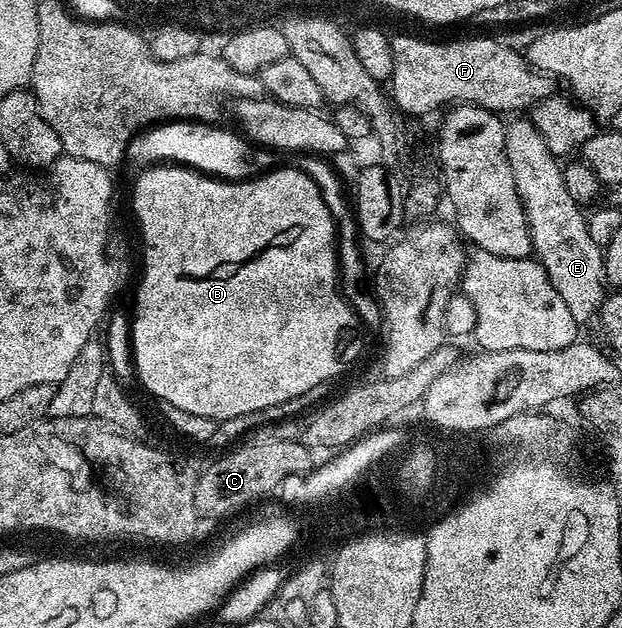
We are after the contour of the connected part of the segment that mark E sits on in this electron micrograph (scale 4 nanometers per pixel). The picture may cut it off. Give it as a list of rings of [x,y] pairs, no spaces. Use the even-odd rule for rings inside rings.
[[[514,117],[506,123],[506,152],[508,166],[512,169],[512,181],[516,183],[516,193],[522,202],[526,214],[528,229],[534,246],[533,254],[548,273],[548,281],[564,297],[564,305],[568,305],[568,313],[580,325],[586,325],[589,319],[595,318],[596,312],[604,298],[604,251],[596,241],[592,241],[592,233],[588,233],[587,216],[583,208],[568,193],[562,176],[563,164],[548,149],[544,137],[536,129],[536,125],[528,117]]]

